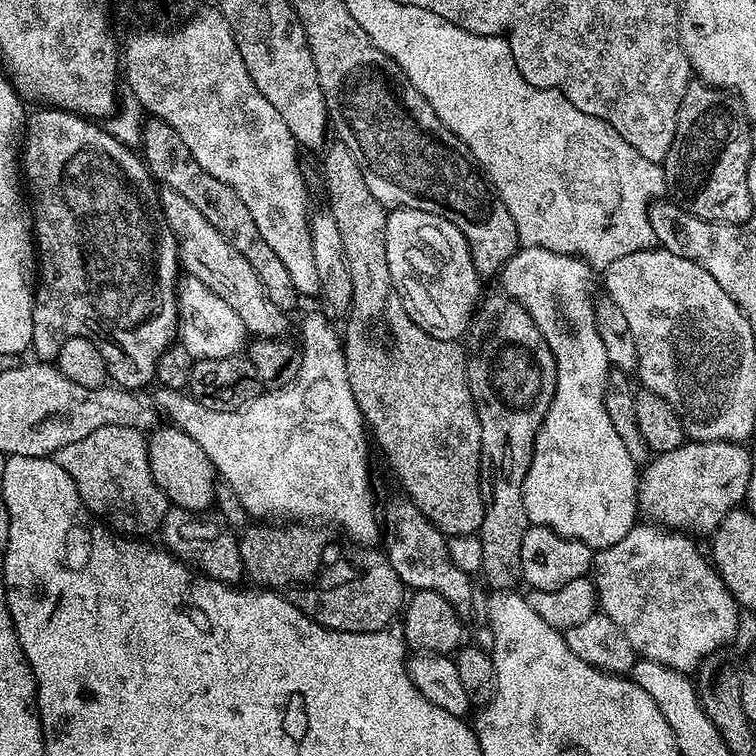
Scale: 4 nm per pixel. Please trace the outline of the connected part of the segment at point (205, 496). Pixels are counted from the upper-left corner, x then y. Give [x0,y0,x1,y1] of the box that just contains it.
[147,427,218,512]

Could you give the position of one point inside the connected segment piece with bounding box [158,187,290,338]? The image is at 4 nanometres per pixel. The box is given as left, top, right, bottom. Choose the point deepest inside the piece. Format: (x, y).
(204, 254)

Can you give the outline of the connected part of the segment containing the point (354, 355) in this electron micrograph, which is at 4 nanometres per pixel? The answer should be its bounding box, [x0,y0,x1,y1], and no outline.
[324,142,484,536]

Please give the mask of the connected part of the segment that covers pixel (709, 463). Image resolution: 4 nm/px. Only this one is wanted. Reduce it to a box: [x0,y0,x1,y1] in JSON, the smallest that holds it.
[636,440,754,534]

